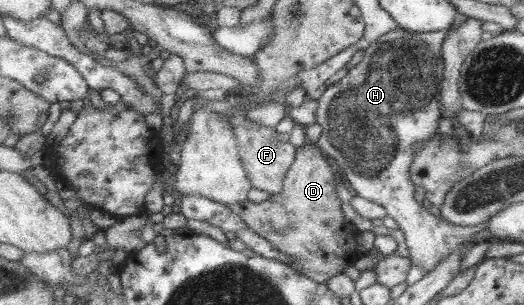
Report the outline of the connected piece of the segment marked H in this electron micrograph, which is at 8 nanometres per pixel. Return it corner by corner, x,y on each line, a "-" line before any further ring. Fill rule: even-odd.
403,27
389,32
380,38
378,41
375,41
371,48
368,48
364,53
364,59
355,67
353,67
350,72
338,83
329,86
328,91
318,100
320,102
319,107
319,120
318,123
322,126
322,135
317,142
317,146
325,152
325,155
328,157
329,164
331,164
331,169
333,174
338,174
342,179
346,177
348,182
344,182
347,188
353,187
357,194
362,197
368,198
369,200
378,202
387,208
388,214
398,222
401,230
405,234
407,244
409,246
411,258
414,260
413,264
417,264
421,268
424,268
428,274
430,272
436,271
437,266
441,266
444,263
445,259
453,256
456,253
457,247
460,247
460,244
467,240
469,237
472,237
477,232
483,232
488,225
486,222
476,224
475,226
465,226
457,225
447,218
441,219
433,212
430,212
429,209
425,208
423,203
417,200
417,185
412,181
412,168
416,160
417,151
420,151
420,148
429,144
435,135
439,135
439,126
441,126
441,103
443,101
443,82
447,72
447,64
444,57
444,46
445,41
448,38
450,31
439,31
439,32
415,32
407,30

